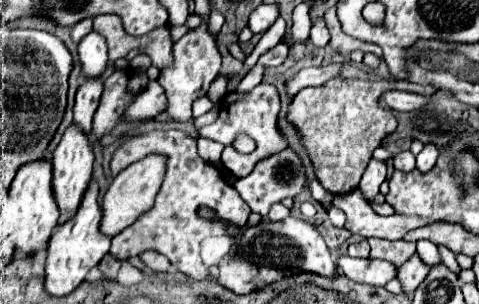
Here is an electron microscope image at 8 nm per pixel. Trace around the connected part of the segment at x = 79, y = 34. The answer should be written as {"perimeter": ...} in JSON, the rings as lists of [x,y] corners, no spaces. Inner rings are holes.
{"perimeter":[[[90,17],[84,19],[84,21],[78,21],[78,23],[74,25],[74,29],[72,29],[72,39],[78,43],[88,31],[92,31],[92,19],[90,19]]]}

